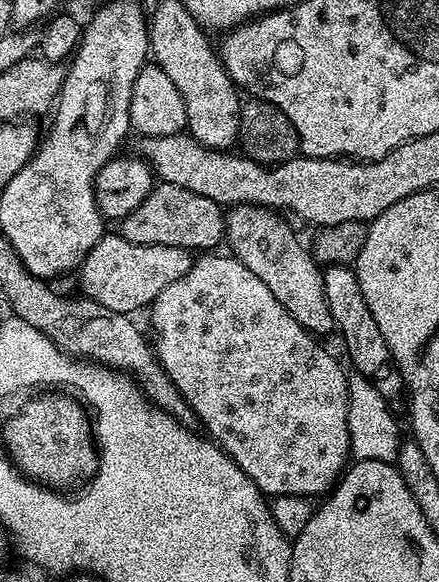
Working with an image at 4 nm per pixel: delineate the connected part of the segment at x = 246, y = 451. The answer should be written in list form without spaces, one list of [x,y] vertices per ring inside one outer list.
[[[204,253],[197,256],[193,260],[191,269],[180,277],[177,281],[171,282],[158,295],[155,301],[150,305],[150,312],[152,311],[152,327],[154,329],[154,350],[157,354],[157,359],[160,362],[160,366],[163,367],[164,372],[171,378],[172,383],[179,390],[181,396],[187,401],[188,406],[191,408],[195,418],[200,419],[203,425],[206,427],[205,432],[209,435],[217,446],[220,446],[222,450],[226,452],[229,457],[233,459],[238,465],[238,469],[242,473],[246,473],[246,477],[250,477],[250,481],[254,481],[254,485],[258,490],[263,491],[265,496],[275,497],[277,495],[302,495],[305,497],[313,497],[312,495],[323,496],[325,492],[329,490],[341,478],[342,472],[345,470],[346,464],[350,459],[350,452],[348,450],[348,375],[346,371],[340,368],[340,363],[327,351],[324,347],[319,347],[317,340],[309,333],[306,329],[302,329],[302,325],[298,325],[298,321],[294,321],[294,317],[290,317],[290,313],[286,313],[286,309],[283,308],[282,304],[279,303],[278,299],[274,297],[274,293],[267,289],[266,285],[263,284],[258,277],[251,273],[250,269],[246,268],[246,265],[242,265],[239,259],[232,255],[226,255],[222,257],[216,255],[220,253]]]

